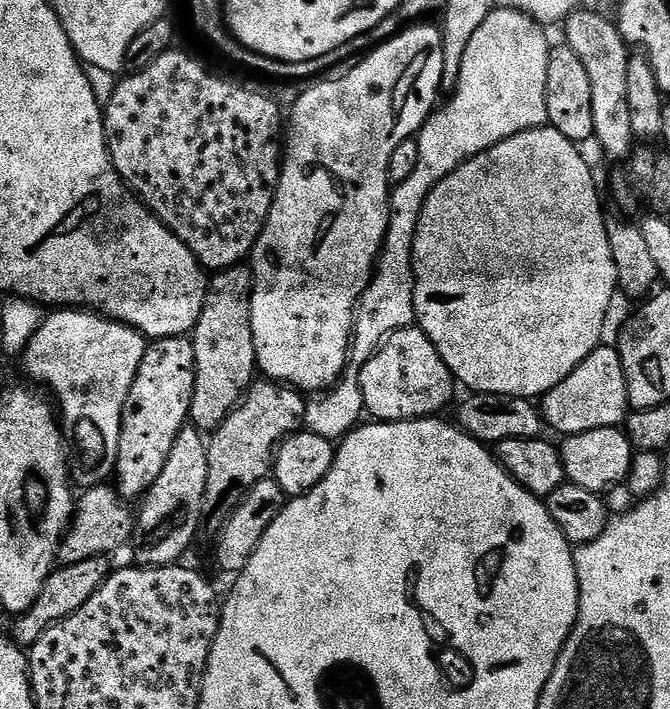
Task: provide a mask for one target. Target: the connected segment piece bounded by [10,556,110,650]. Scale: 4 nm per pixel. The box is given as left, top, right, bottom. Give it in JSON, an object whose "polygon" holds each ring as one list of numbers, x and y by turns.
{"polygon":[[103,556,90,558,86,562,74,562,57,567,48,581,42,586,42,594,38,594,38,602,30,606,20,616,15,617,11,622,10,635,21,648,28,650,34,642,45,632,51,624,58,624,60,621,72,616,82,606,86,606,88,599,102,586,102,582,108,577,110,571,109,561]]}

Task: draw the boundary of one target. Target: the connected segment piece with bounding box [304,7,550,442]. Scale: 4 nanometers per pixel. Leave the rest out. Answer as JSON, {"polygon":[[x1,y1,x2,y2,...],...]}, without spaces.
{"polygon":[[497,7,486,18,482,26,475,31,470,44,462,57,462,70,458,74,456,89,447,97,448,105,437,107,428,120,421,126,415,137,418,142,418,167,414,174,406,178,406,182,395,185,391,189,388,202,388,229,384,239,384,249,380,251,380,259,376,262,376,271,372,281,362,294,360,305,356,308,356,322,352,326,352,347,348,350,348,364,339,384,327,389,323,394,316,394,308,400,304,428,318,434,318,438,326,438,339,442,361,423,365,415,363,394,360,389,360,370,370,362,379,351,385,340,403,328,411,328,416,322,414,310,414,270,412,255,414,254,414,234,418,234,418,218,422,214,422,206,426,198,458,166,462,166,470,158,498,146,498,142,506,142,506,138,514,138,514,134,525,132,531,128,543,128,548,124,547,116,547,68,550,43,544,37,545,29,537,24,532,17,522,14,513,8]]}

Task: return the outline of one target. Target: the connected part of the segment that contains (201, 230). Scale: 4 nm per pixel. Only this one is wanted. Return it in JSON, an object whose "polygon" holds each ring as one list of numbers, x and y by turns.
{"polygon":[[169,50,154,58,146,70,138,70,125,75,120,85,112,92,108,104,103,105,104,133,108,143,108,153,112,159,114,170,124,179,125,184,152,213,156,215,188,247,190,254,200,263,200,267,213,273,222,272,226,268,237,267,247,261,252,254,252,248,258,242,262,230,266,226,266,218,272,209,276,197,276,187,280,181,280,166,282,163,282,116,280,108,268,96,260,92,251,92,240,84,231,84,212,72,207,72,198,61,184,52]]}

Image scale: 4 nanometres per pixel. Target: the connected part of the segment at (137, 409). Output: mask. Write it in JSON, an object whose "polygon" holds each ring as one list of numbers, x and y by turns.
{"polygon":[[171,336,165,340,152,340,149,343,146,354,142,358,142,366,138,366,134,386,130,386,130,394,122,410,122,434,118,442,114,487,125,501,139,501,148,488,154,486,154,482,158,482,158,474,162,474,162,466,166,466,166,458,170,458,174,438,178,438,180,431,189,423,195,381,194,346,188,336]]}

